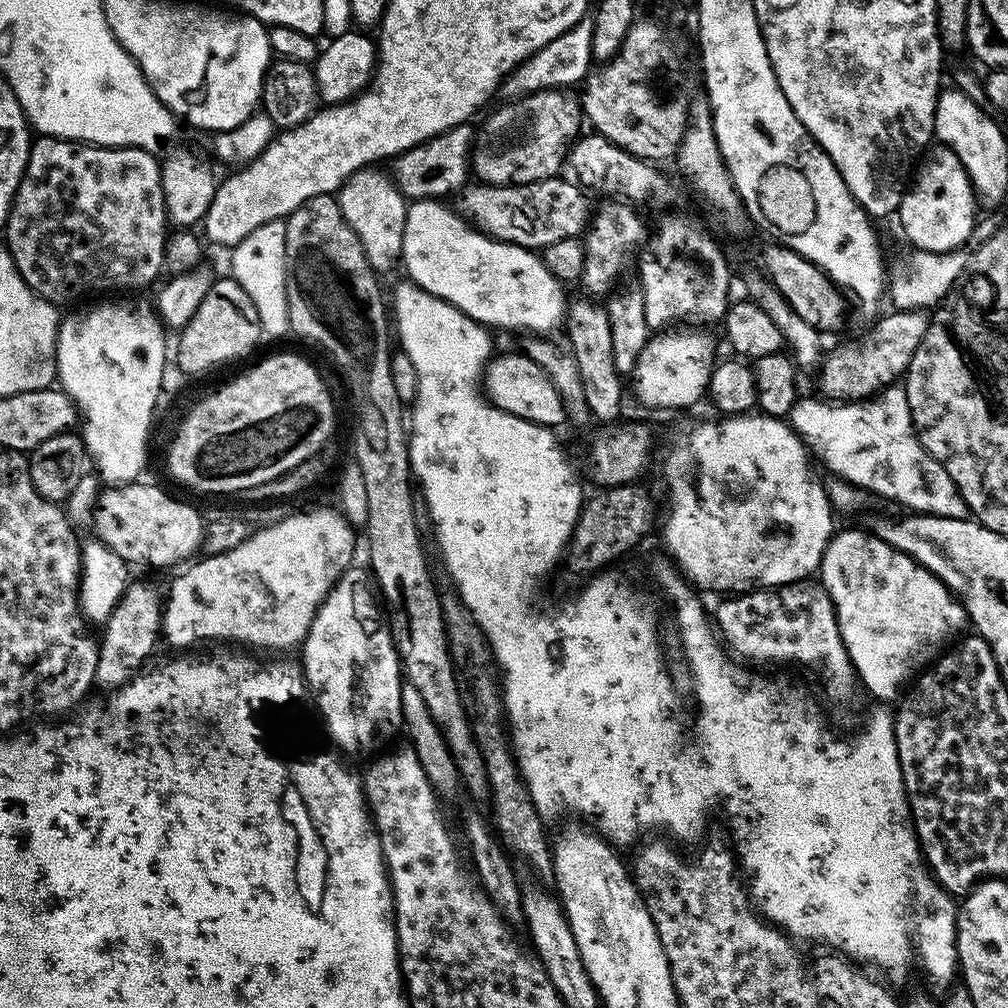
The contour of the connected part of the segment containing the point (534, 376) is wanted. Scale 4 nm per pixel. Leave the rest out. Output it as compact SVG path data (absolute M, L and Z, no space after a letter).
M516 352L509 356L496 354L488 361L482 377L482 388L487 399L502 411L535 424L557 426L565 423L564 407L560 404L560 396L550 378L546 378L544 371L529 356Z

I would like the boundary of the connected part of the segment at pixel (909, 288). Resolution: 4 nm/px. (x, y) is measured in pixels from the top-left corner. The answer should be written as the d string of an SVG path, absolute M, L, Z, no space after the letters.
M992 214L988 220L984 219L973 229L965 247L948 252L930 252L920 249L909 251L906 263L902 262L895 266L890 274L888 284L888 298L891 298L892 306L897 311L921 311L935 307L948 295L953 282L960 277L962 270L969 264L969 259L977 248L989 240L992 235L1000 230L1000 224L996 215Z

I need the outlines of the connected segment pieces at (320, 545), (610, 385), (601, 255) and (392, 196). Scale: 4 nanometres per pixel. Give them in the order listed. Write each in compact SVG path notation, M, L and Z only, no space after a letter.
M312 508L297 516L289 514L285 520L268 528L257 527L242 546L234 546L234 550L226 550L226 554L197 559L189 572L182 573L169 586L162 604L162 636L168 639L170 647L176 648L172 650L192 650L203 640L233 640L236 646L284 652L280 654L291 653L288 652L291 648L299 649L320 604L336 585L336 579L348 571L356 552L353 525L343 512L332 508Z
M587 299L568 300L566 344L572 349L574 358L578 358L578 370L582 370L582 391L586 394L586 406L590 406L592 411L592 420L605 425L621 419L620 399L624 396L624 388L620 385L622 375L614 366L613 335L607 307L595 299Z
M606 200L599 208L598 214L593 215L590 227L584 236L585 266L582 277L582 284L589 288L591 295L600 298L603 292L613 291L612 283L620 276L620 271L624 268L624 263L628 260L628 255L636 247L644 245L649 241L650 230L648 232L645 222L633 205L621 200Z
M365 166L357 170L340 188L338 199L346 222L350 222L350 230L358 234L358 242L362 242L362 250L366 250L366 262L370 262L377 274L384 274L398 268L404 255L409 201L396 189L397 181L387 171L379 172L378 169Z

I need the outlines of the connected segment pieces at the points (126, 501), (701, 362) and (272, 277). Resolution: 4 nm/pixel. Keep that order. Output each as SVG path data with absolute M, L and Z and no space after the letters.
M144 483L108 486L97 495L91 519L96 524L95 539L132 566L149 564L152 568L168 568L183 560L191 561L204 543L205 517L200 517L199 510L186 501L175 500L170 493Z
M682 328L653 335L632 373L634 392L648 408L686 408L694 405L707 391L716 364L711 338L694 328Z
M271 220L269 224L258 226L248 237L231 249L231 279L238 281L242 290L250 294L254 310L258 310L260 331L265 337L284 336L290 332L288 317L288 295L286 294L286 270L284 269L284 247L286 246L286 226L284 220Z

